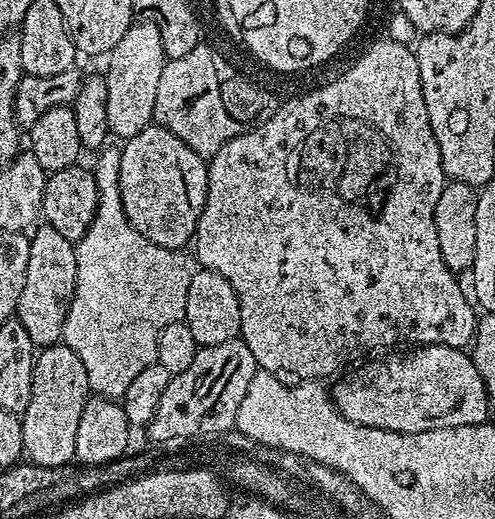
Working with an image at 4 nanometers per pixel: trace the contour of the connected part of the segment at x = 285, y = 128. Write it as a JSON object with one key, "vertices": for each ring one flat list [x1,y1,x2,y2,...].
{"vertices":[[388,38,375,41,342,76,335,77,322,88,293,96,286,104,285,101,278,103,275,114,271,114,267,122,231,138,223,150,211,157,208,165,207,198,197,223,195,259,200,267,223,274,223,278,231,282,239,298,239,338,247,350,255,354,258,369,274,374,290,372,298,381,321,382,326,379,324,376,336,377,350,366,364,361,370,354,393,350,398,346,442,344,465,350,472,345,473,336,477,333,478,313,473,313,474,305,467,292,465,297,457,281,460,279,449,269,447,262,443,262,443,254,439,254,439,234,435,234,435,202,439,202,439,194,443,194,447,177,439,154,439,142,435,142,431,118,427,118,427,105,423,103,423,82,419,82,417,54,410,45]]}

